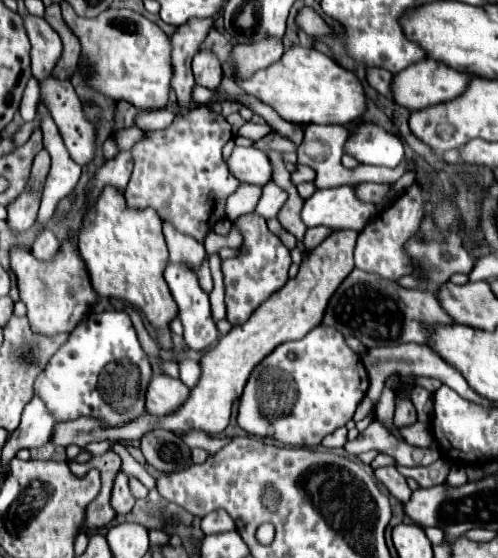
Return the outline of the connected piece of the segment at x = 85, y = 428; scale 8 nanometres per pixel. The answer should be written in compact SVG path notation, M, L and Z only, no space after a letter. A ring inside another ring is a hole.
M342 229L342 231L332 231L318 247L310 249L306 257L302 259L300 271L294 279L290 279L282 289L278 289L270 299L266 299L254 313L252 317L234 327L228 335L220 337L218 345L208 349L202 357L202 377L200 383L190 391L188 401L172 415L166 417L156 417L156 415L142 415L134 423L128 423L126 427L120 429L102 429L94 419L82 417L70 423L56 423L54 427L54 437L50 443L58 447L68 447L68 445L78 445L84 449L88 443L102 441L102 439L140 439L142 435L156 431L156 429L170 429L174 433L182 433L188 429L202 429L208 435L220 433L228 427L230 413L232 413L232 403L242 395L242 389L246 385L246 379L250 377L250 371L266 357L274 347L278 347L284 341L294 341L302 339L314 325L322 323L322 315L326 311L326 305L338 285L346 279L346 275L354 269L354 259L352 251L356 245L358 231Z

